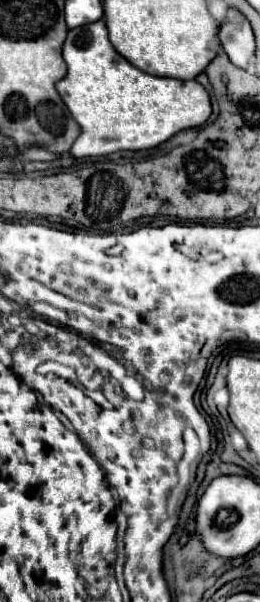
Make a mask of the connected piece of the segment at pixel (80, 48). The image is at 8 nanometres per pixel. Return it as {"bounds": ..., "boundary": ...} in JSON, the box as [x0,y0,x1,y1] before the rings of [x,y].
{"bounds":[56,19,212,157],"boundary":[[[104,19],[70,29],[68,39],[64,43],[64,61],[68,65],[68,75],[56,83],[56,89],[64,99],[66,107],[70,109],[72,117],[82,127],[80,139],[76,139],[70,149],[72,157],[102,157],[114,151],[152,149],[168,141],[172,135],[176,135],[182,129],[204,125],[212,115],[210,95],[204,89],[204,85],[200,85],[196,79],[180,81],[172,77],[154,77],[142,73],[114,49],[114,45],[108,39],[108,29]]]}

